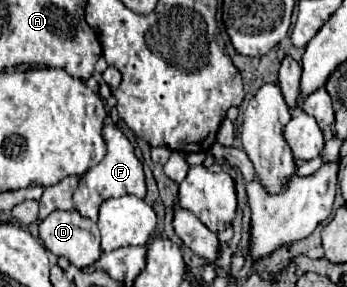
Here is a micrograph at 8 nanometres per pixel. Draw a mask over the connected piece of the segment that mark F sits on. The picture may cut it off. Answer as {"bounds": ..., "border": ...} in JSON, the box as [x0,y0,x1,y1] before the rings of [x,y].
{"bounds":[73,124,147,222],"border":[[[115,124],[103,128],[103,138],[105,138],[105,144],[107,144],[107,154],[105,154],[105,158],[103,158],[95,168],[91,168],[87,174],[83,174],[83,178],[79,180],[77,192],[73,194],[73,202],[75,202],[77,212],[79,212],[81,216],[85,216],[85,218],[91,218],[93,222],[97,222],[99,206],[101,206],[105,200],[109,200],[109,198],[119,198],[119,196],[125,196],[125,194],[133,194],[133,196],[145,198],[145,194],[147,194],[143,162],[137,158],[135,148],[133,148],[133,144],[129,142],[129,138],[127,138]]]}

